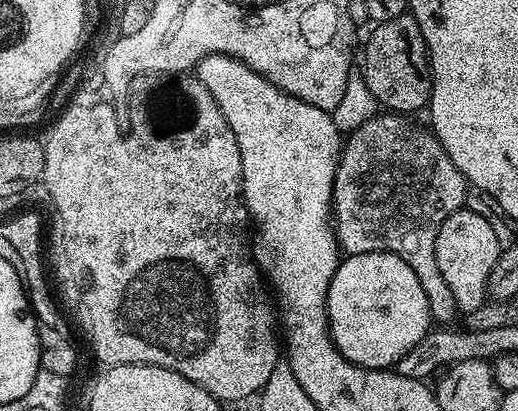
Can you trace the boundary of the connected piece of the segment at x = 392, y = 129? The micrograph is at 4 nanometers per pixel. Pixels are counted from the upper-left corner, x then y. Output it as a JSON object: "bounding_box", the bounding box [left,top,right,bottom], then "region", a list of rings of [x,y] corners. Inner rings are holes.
{"bounding_box":[331,112,469,324],"region":[[[380,112],[375,117],[368,120],[365,124],[361,124],[356,130],[350,131],[346,135],[345,141],[342,143],[339,151],[339,162],[335,166],[335,179],[331,185],[331,212],[333,215],[333,225],[335,227],[335,239],[339,242],[340,251],[344,255],[348,254],[364,254],[365,252],[389,252],[393,256],[401,256],[401,260],[405,260],[405,264],[409,264],[409,268],[413,268],[413,273],[417,276],[417,280],[421,280],[421,288],[425,288],[425,296],[429,300],[429,308],[431,309],[431,317],[436,323],[451,324],[457,311],[455,309],[455,301],[453,294],[449,292],[449,286],[445,284],[445,280],[441,280],[441,270],[437,268],[437,256],[435,255],[435,241],[437,240],[437,232],[441,228],[441,224],[452,212],[460,209],[464,205],[463,197],[469,191],[469,183],[464,178],[463,173],[453,164],[453,160],[449,160],[449,156],[445,152],[445,148],[435,137],[430,129],[422,130],[419,126],[414,126],[411,120],[404,115],[394,112]]]}

